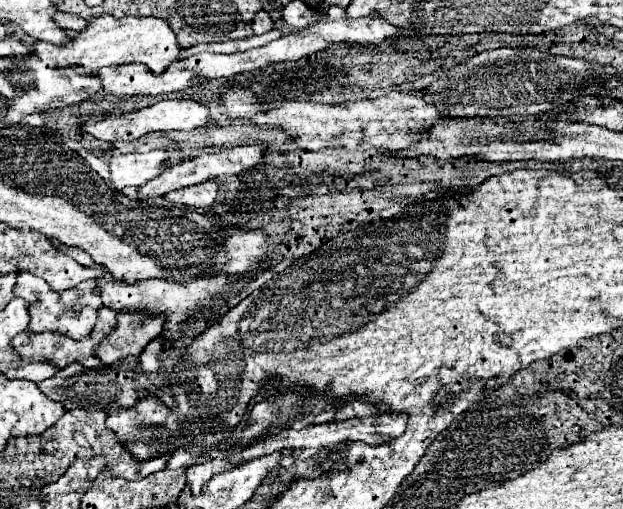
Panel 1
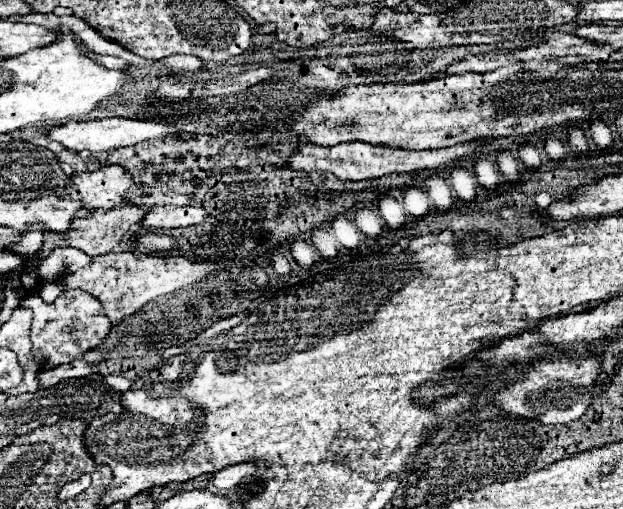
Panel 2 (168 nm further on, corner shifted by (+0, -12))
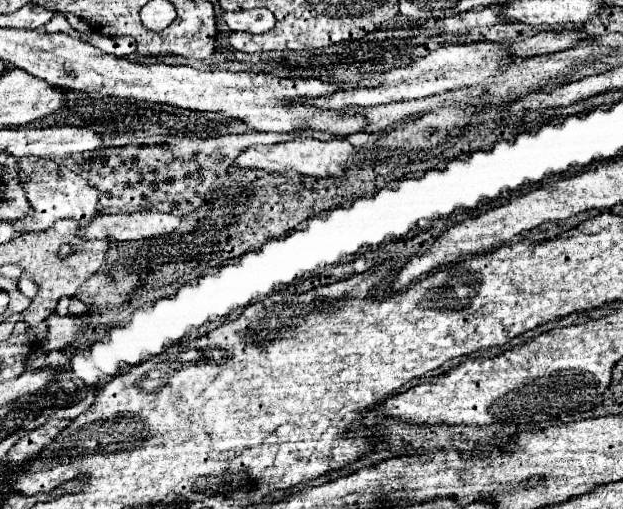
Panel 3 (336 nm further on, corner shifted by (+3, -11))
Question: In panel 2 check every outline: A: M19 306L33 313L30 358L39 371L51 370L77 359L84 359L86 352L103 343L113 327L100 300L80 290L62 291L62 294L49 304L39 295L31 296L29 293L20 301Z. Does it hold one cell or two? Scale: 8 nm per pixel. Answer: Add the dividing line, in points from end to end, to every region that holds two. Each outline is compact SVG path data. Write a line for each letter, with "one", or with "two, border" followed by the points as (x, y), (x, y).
A: one

